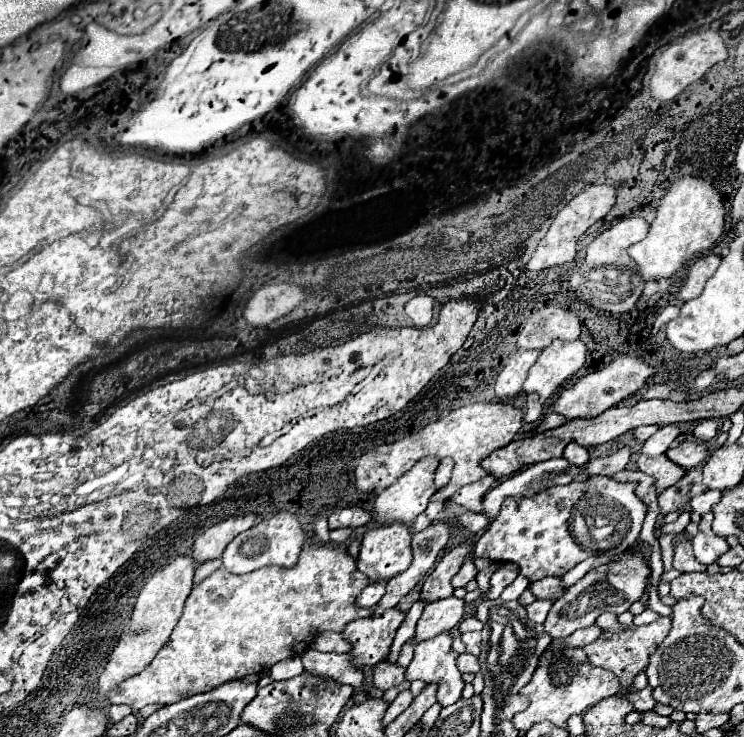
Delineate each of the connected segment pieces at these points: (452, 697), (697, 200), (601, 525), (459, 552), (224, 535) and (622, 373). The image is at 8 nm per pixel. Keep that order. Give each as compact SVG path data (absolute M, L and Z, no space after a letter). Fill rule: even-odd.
M448 632L438 634L438 638L418 642L406 672L416 672L424 682L436 682L438 704L444 708L458 702L464 688L460 670L456 668L456 658L458 654L452 650L452 636Z
M684 176L676 180L660 200L658 216L644 240L630 246L628 254L636 262L644 280L660 280L676 274L688 260L708 250L724 230L726 208L720 190L710 178Z
M592 476L592 478L586 480L586 482L570 482L570 484L566 484L566 486L554 486L554 488L550 488L550 490L546 490L546 492L536 494L534 498L522 498L522 500L518 500L518 502L516 502L514 498L506 498L506 500L504 500L504 506L502 506L502 510L500 510L500 514L498 514L498 518L490 522L490 528L488 528L486 532L482 532L480 540L476 542L476 546L474 546L474 558L488 558L488 560L492 560L492 562L512 562L512 564L516 564L516 566L520 568L520 574L522 574L522 576L526 576L530 582L536 582L536 580L542 580L542 578L546 578L546 576L564 576L564 574L566 574L568 570L572 570L578 562L582 562L582 560L586 560L586 558L592 558L594 554L620 554L620 552L624 552L626 548L630 548L630 546L636 542L636 538L638 538L640 530L642 530L644 516L646 516L646 504L634 494L634 490L636 490L636 484L634 484L634 482L616 482L614 478Z
M464 540L460 542L456 548L452 548L440 562L438 566L426 576L424 586L422 586L422 598L428 602L436 602L442 598L452 596L454 588L450 584L450 580L454 578L454 574L462 568L462 562L470 556L472 552L472 544L474 540Z
M250 512L250 514L244 514L244 516L230 516L230 518L222 520L222 522L218 522L218 524L214 524L202 536L196 538L192 556L198 562L220 558L220 554L228 546L228 542L234 536L238 536L240 532L252 528L254 526L254 520L256 520L256 514Z
M626 354L616 356L610 366L580 378L572 388L566 388L560 394L560 398L554 402L552 410L556 414L564 416L566 422L576 420L576 418L594 418L594 416L602 414L604 410L612 408L614 404L618 404L620 400L624 400L624 398L632 396L634 392L638 392L650 376L652 376L652 368L644 360L640 360L636 356L626 356Z

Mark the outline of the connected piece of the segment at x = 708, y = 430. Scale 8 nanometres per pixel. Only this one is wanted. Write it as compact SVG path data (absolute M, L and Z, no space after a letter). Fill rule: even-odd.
M706 419L700 423L693 431L700 442L708 442L717 435L717 422L714 419Z

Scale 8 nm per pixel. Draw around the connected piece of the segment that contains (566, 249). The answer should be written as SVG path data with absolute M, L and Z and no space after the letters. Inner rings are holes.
M594 184L590 188L586 188L582 194L578 194L576 198L572 198L562 210L560 214L556 216L556 220L552 222L550 230L546 232L546 235L540 241L532 258L527 262L526 268L531 272L538 272L552 266L558 266L558 264L566 264L570 260L574 260L576 256L576 242L578 238L598 220L602 220L610 208L614 206L614 200L616 200L616 190L614 186L606 186L606 184Z

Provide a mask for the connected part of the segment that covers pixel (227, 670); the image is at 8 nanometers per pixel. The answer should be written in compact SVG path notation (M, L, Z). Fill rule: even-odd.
M334 544L310 546L302 550L298 564L292 568L266 566L244 576L234 576L228 570L220 568L192 588L184 604L184 612L170 634L170 640L164 644L164 648L160 648L150 666L118 684L116 690L108 694L108 702L128 704L132 710L138 712L146 704L168 706L186 696L210 692L224 682L238 680L250 674L264 674L276 662L304 654L306 640L308 646L312 646L314 638L322 632L342 632L348 622L356 618L370 618L374 614L374 606L354 606L354 598L368 584L370 580L358 572L356 560L348 554L348 550Z

